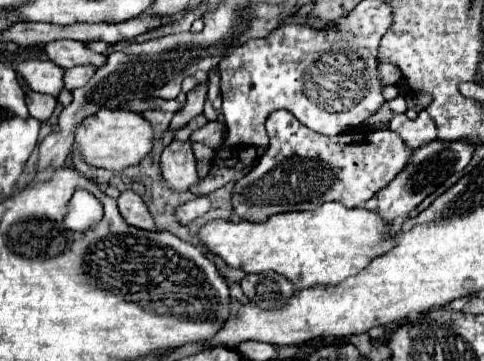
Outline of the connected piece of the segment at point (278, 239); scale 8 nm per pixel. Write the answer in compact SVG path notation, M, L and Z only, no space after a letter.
M337 202L307 212L275 214L257 224L217 218L203 224L197 236L209 252L225 260L231 268L241 268L251 274L273 270L287 276L299 290L313 284L339 284L361 272L365 262L373 256L379 256L393 246L389 224L383 222L375 210L349 210Z

